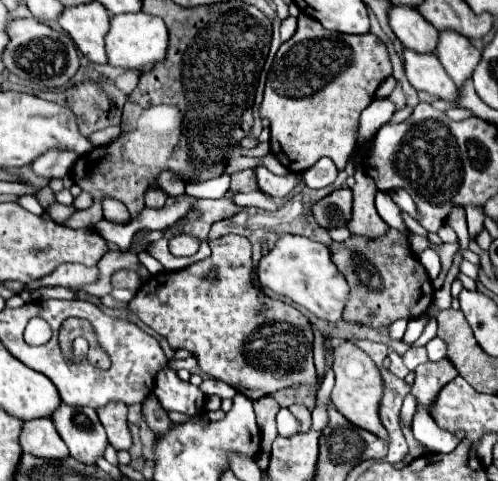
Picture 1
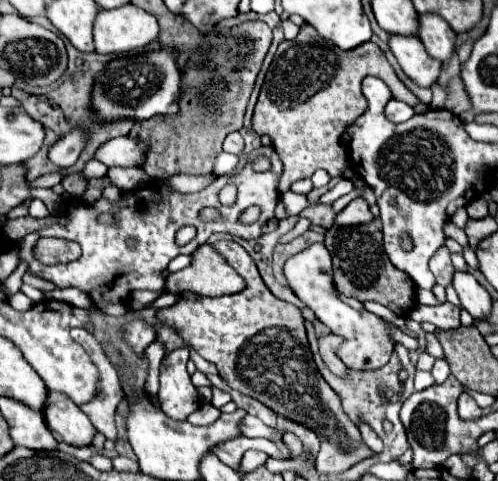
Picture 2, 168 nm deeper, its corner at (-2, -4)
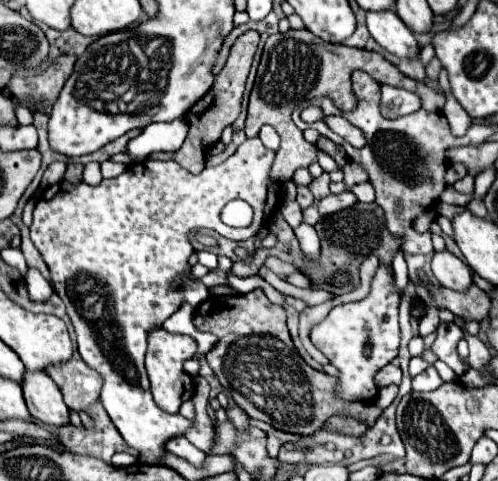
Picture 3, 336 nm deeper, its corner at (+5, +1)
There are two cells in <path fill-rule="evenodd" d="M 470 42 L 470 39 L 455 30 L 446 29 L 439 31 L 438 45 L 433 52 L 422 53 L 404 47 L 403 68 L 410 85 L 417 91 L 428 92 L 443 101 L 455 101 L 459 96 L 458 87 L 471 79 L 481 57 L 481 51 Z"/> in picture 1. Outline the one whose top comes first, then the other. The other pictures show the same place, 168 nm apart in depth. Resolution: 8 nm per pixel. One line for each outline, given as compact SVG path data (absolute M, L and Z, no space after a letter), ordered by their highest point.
M440 30L438 34L434 55L456 87L462 87L464 81L471 79L481 57L481 51L470 42L455 30Z
M410 48L403 49L405 75L415 90L428 92L443 101L457 99L458 87L447 77L446 70L440 65L434 51L422 53Z

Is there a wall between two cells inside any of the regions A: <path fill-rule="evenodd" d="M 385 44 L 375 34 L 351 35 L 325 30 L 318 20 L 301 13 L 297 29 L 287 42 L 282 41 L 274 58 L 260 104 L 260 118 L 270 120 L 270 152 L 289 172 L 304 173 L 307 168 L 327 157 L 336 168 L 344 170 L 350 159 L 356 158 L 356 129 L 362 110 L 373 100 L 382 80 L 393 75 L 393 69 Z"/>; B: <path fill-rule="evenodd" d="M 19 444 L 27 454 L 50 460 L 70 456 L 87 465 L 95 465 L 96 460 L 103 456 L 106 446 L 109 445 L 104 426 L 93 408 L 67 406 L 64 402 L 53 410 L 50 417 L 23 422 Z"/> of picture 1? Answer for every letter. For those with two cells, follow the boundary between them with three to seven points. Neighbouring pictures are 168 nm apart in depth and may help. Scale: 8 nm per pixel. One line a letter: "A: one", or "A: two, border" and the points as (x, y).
A: one
B: two, border (50, 417), (50, 421), (66, 446), (69, 455)

